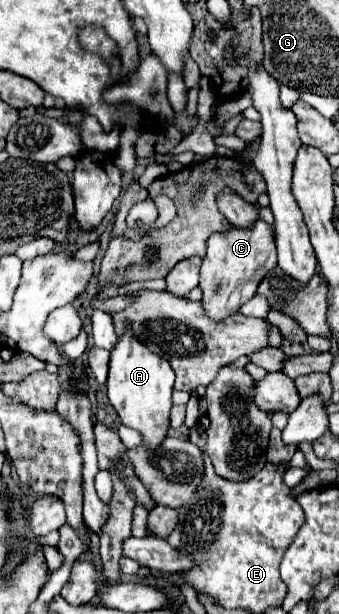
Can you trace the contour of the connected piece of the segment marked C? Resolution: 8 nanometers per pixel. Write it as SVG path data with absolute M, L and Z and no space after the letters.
M264 220L252 224L252 228L228 228L208 238L208 250L202 258L200 288L204 292L202 302L206 314L212 320L222 320L236 314L238 308L256 294L260 280L276 266L276 244L274 230Z

